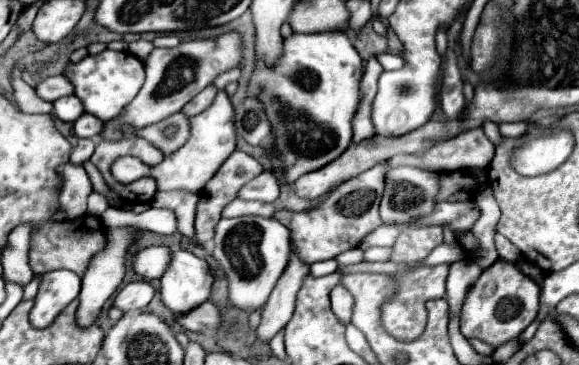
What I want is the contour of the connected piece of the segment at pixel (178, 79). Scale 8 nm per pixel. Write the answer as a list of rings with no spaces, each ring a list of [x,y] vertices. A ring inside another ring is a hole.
[[[223,32],[215,40],[189,40],[181,42],[175,48],[155,48],[145,60],[147,78],[137,98],[125,108],[119,120],[105,124],[105,132],[101,134],[101,138],[107,140],[123,138],[121,132],[117,130],[117,124],[121,122],[129,122],[141,128],[179,112],[193,96],[197,96],[203,88],[213,84],[213,80],[219,74],[237,68],[241,64],[241,58],[243,58],[243,36],[239,32]]]

